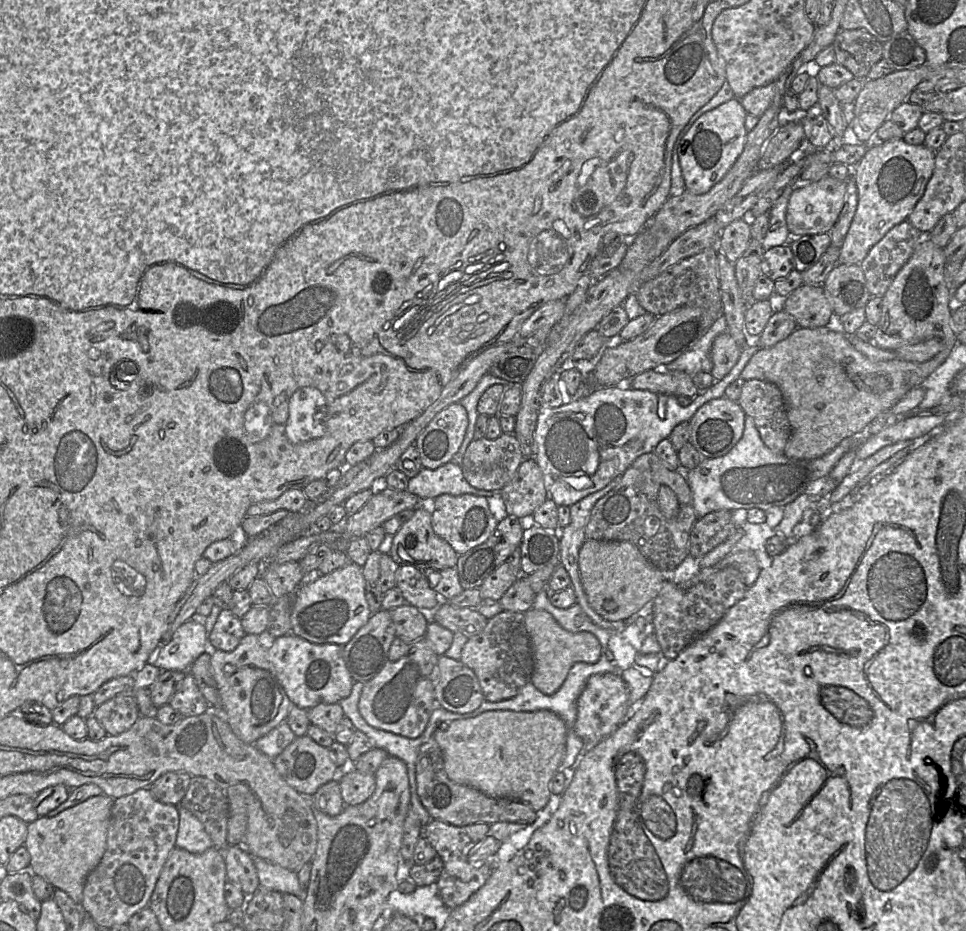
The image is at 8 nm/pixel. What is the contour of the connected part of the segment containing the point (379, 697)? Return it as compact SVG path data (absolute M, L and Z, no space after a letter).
M424 637L409 645L407 653L397 661L387 661L371 680L364 683L358 708L363 719L372 727L407 738L418 738L425 731L431 713L440 707L435 698L435 686L439 678L438 655Z

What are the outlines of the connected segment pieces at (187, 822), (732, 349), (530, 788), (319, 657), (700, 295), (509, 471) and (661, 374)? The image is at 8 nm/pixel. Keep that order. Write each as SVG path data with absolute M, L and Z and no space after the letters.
M178 807L179 829L176 848L182 848L193 854L202 854L213 848L213 842L203 824L187 809Z
M724 332L715 337L711 347L712 370L715 381L723 379L737 363L742 348L734 338Z
M488 710L475 717L441 722L433 738L441 748L444 768L450 780L473 787L491 797L521 801L537 813L549 802L549 783L555 773L561 770L567 733L565 722L551 711Z
M288 634L274 639L268 649L268 660L289 700L301 709L308 710L318 704L338 703L350 694L354 684L340 645L317 645Z
M707 248L668 267L657 277L644 282L636 295L646 312L654 316L661 316L682 307L700 307L707 312L718 312L718 317L722 316L716 250Z
M502 433L495 440L473 440L464 454L461 469L467 482L476 489L500 492L512 479L523 460L524 456L516 436Z
M663 369L645 371L632 378L630 385L633 389L676 397L696 397L702 392L694 384L691 375L682 371L664 371Z

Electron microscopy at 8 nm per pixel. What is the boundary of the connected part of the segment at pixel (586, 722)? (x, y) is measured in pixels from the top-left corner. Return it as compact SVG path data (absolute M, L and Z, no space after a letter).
M619 672L592 675L577 702L573 731L583 742L583 751L609 737L630 716L629 690Z

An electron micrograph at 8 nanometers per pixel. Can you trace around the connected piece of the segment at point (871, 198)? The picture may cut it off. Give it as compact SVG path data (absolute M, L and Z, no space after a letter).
M890 139L870 147L860 162L852 167L857 186L858 205L840 249L839 262L860 265L871 248L895 225L907 220L923 196L935 167L935 152L925 145L910 145L903 139Z

